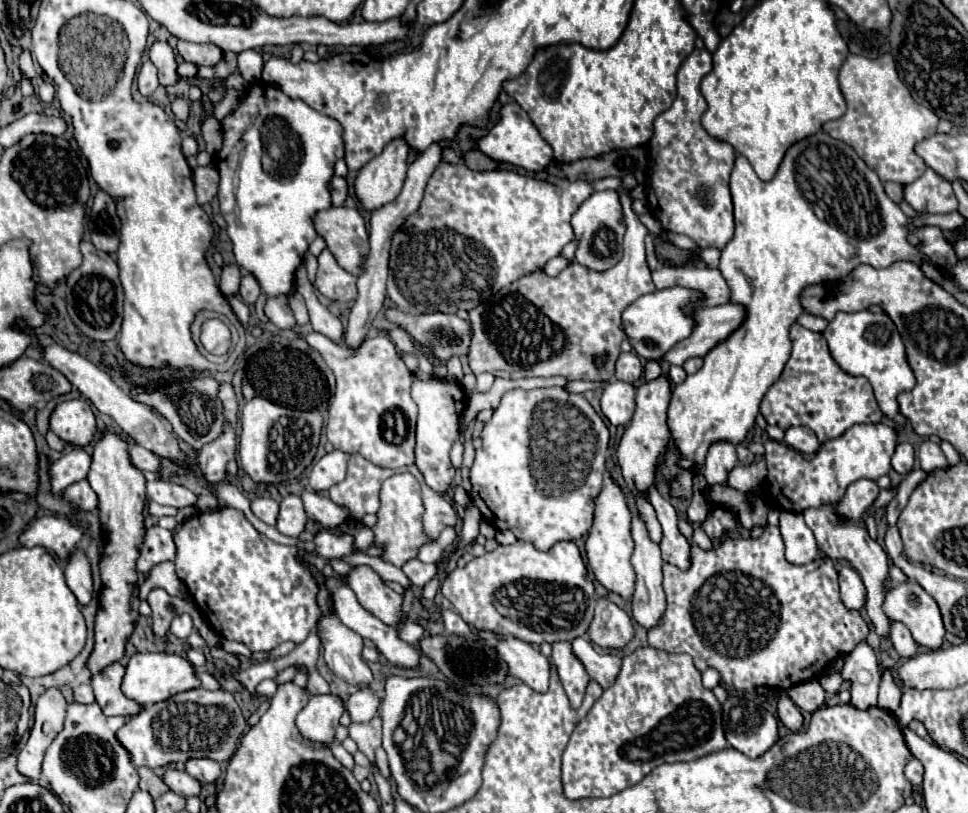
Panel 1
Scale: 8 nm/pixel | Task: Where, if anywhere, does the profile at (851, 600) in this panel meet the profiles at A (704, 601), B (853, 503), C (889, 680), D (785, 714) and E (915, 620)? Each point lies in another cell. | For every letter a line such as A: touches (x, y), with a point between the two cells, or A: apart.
A: touches (840, 594)
B: apart
C: apart
D: apart
E: apart

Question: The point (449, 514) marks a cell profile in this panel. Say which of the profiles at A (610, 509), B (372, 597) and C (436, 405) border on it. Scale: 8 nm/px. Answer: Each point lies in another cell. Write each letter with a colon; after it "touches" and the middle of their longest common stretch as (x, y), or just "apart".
A: apart
B: apart
C: touches (426, 482)

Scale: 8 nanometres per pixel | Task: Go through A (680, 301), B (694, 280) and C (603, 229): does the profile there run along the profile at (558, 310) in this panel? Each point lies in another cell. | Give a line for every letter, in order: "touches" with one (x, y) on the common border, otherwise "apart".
A: touches (628, 306)
B: touches (652, 281)
C: touches (623, 242)

